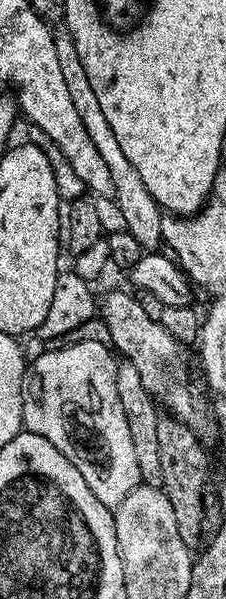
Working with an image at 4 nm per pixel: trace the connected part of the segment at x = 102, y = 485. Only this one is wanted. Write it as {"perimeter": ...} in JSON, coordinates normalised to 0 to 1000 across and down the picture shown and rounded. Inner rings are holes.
{"perimeter":[[[376,566],[235,586],[181,591],[133,608],[137,633],[115,639],[128,646],[97,646],[106,659],[97,711],[146,725],[199,728],[217,733],[358,790],[394,816],[420,823],[429,833],[487,846],[513,846],[602,811],[624,806],[602,778],[602,758],[580,735],[580,721],[562,710],[562,696],[518,654],[513,616],[522,601],[504,599],[504,588],[487,578],[420,566]],[[296,663],[376,663],[376,689],[288,689],[270,683],[296,673]],[[181,676],[190,676],[190,699],[208,699],[208,688],[235,693],[235,703],[279,701],[283,710],[190,710],[181,713]]]}

